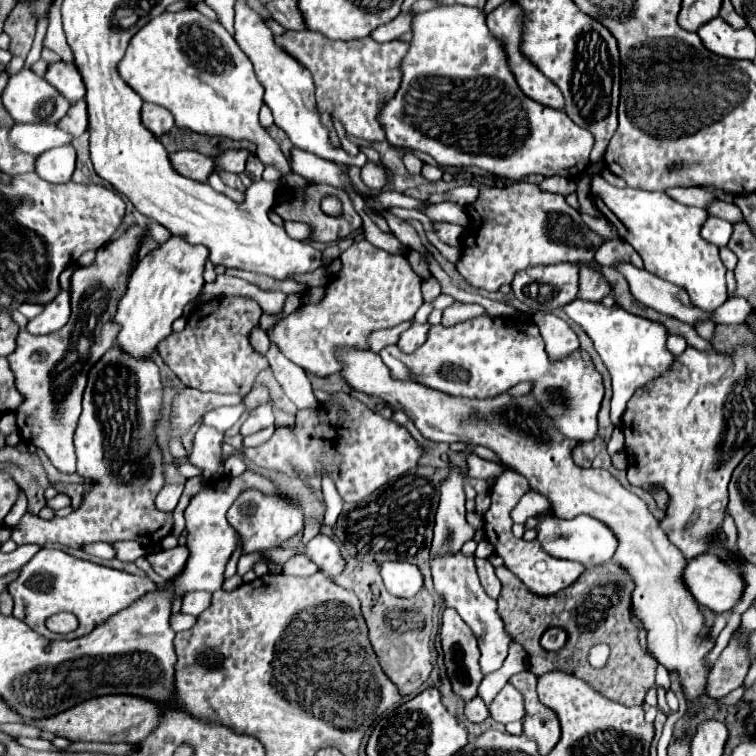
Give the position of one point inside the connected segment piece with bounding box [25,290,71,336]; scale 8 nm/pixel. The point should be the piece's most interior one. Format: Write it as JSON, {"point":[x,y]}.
{"point":[55,315]}

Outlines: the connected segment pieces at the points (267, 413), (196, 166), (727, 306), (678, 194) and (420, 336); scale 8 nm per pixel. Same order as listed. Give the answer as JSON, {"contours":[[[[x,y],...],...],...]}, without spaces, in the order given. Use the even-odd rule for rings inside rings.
{"contours":[[[[265,404],[265,406],[259,406],[259,408],[255,408],[255,410],[249,414],[249,418],[243,422],[243,426],[241,426],[241,436],[246,437],[249,436],[249,434],[255,434],[255,432],[271,426],[273,422],[275,422],[275,416],[273,416],[271,408],[269,408],[267,404]]],[[[183,150],[183,152],[171,154],[171,162],[179,174],[193,178],[197,182],[207,182],[209,174],[215,168],[213,158],[209,158],[201,152],[193,152],[193,150]]],[[[734,298],[714,310],[712,319],[719,324],[742,323],[751,311],[751,305],[744,298]]],[[[667,188],[665,194],[675,198],[677,202],[691,204],[691,206],[703,206],[705,208],[709,202],[713,202],[713,198],[701,188]]],[[[413,322],[405,332],[401,332],[397,346],[399,346],[403,352],[415,352],[415,350],[427,340],[429,328],[431,328],[429,322],[425,322],[425,324]]]]}

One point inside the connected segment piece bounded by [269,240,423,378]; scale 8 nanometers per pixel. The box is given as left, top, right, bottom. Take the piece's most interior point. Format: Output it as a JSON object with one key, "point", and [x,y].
{"point":[374,290]}

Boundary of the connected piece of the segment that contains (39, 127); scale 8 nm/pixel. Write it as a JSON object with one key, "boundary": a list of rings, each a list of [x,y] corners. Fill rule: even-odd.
{"boundary":[[[15,124],[9,134],[9,140],[21,152],[39,156],[55,146],[71,144],[73,136],[57,124]]]}

